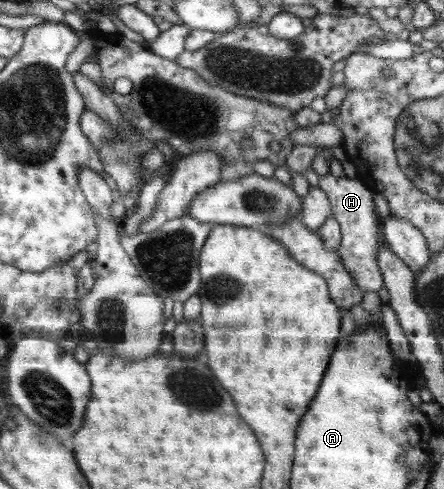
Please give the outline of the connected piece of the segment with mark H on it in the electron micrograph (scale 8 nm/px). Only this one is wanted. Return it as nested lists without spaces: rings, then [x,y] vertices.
[[[328,173],[319,176],[319,188],[326,193],[329,199],[331,214],[340,224],[341,243],[338,246],[339,257],[346,270],[356,278],[356,286],[361,291],[374,292],[383,287],[383,277],[377,267],[376,251],[379,243],[384,243],[380,232],[382,220],[373,205],[372,191],[358,179],[334,177]]]

